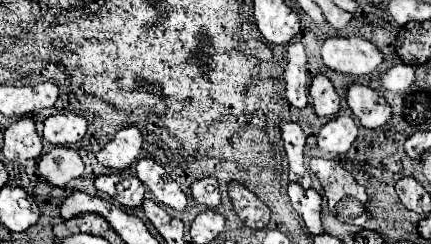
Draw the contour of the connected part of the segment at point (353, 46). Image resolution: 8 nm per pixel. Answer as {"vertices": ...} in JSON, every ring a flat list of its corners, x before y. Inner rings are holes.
{"vertices":[[339,36,325,40,321,56,325,66,329,66,331,70,351,76,371,74,385,60,383,52,373,42,359,36,347,36,347,38]]}

